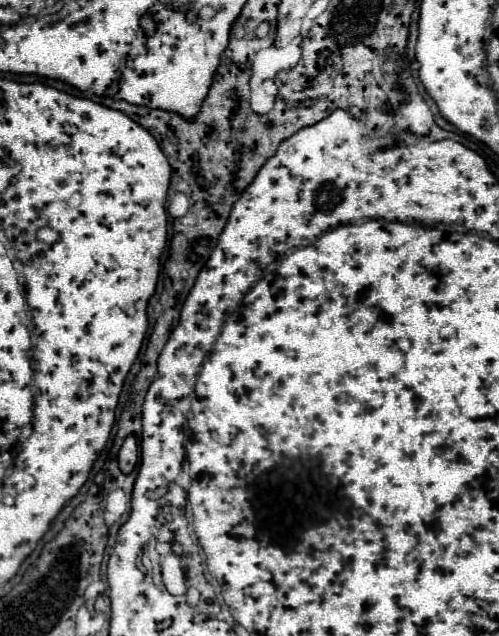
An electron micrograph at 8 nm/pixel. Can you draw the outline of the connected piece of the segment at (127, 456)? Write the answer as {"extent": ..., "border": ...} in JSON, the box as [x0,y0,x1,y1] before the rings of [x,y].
{"extent":[118,437,138,475],"border":[[[126,437],[120,453],[118,453],[118,463],[124,475],[130,475],[138,463],[138,445],[134,437]]]}

